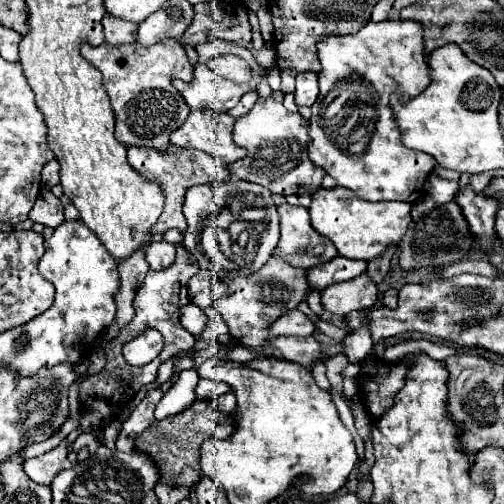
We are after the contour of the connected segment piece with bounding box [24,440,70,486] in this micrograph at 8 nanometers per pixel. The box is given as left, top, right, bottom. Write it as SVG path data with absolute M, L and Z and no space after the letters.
M62 440L54 450L42 454L42 456L36 456L36 458L30 458L24 462L24 472L34 480L34 482L40 482L40 484L50 484L54 480L54 476L68 468L68 442Z

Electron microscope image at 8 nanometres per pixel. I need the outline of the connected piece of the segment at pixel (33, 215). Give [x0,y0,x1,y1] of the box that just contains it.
[30,190,64,228]

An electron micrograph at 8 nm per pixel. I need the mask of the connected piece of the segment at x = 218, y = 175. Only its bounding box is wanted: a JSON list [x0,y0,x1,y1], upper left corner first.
[128,144,228,234]

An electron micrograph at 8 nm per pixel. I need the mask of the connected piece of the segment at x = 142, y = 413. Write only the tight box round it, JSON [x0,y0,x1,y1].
[116,388,162,453]

